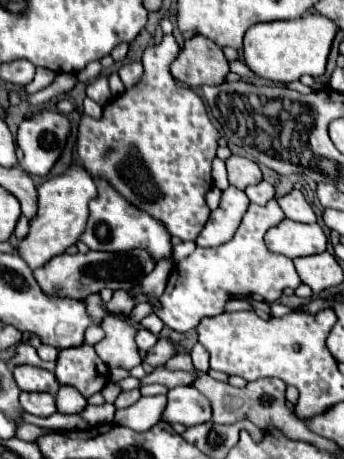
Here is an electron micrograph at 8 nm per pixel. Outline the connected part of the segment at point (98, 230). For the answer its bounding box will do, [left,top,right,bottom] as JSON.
[82,178,172,260]

